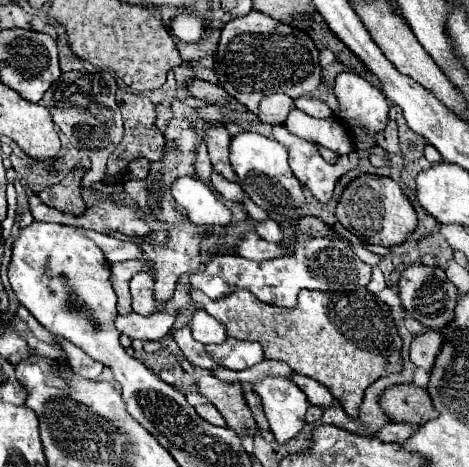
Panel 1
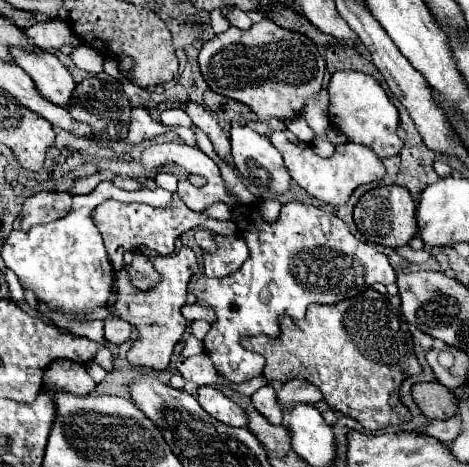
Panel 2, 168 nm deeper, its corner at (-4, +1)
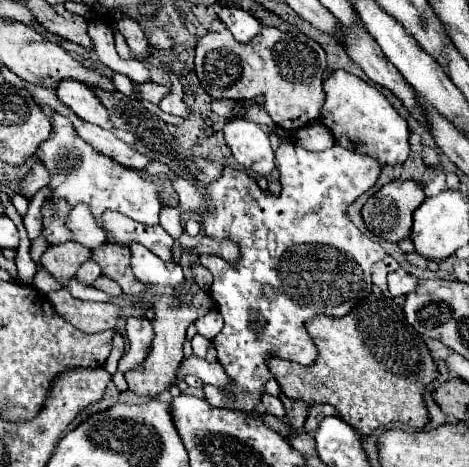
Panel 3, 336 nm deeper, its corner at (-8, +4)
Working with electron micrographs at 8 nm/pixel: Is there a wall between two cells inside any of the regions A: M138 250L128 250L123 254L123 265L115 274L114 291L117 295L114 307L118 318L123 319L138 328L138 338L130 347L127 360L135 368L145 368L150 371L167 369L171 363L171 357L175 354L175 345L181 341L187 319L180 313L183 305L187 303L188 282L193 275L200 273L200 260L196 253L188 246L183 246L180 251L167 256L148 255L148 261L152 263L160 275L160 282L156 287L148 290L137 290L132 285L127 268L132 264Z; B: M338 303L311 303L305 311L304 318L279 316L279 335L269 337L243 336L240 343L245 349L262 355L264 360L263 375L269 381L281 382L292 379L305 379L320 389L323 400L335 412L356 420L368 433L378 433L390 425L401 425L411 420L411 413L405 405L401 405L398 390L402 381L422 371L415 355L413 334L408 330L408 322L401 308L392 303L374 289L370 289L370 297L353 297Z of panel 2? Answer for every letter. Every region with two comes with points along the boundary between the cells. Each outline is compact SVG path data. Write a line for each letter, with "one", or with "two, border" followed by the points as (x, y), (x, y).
A: one
B: one

